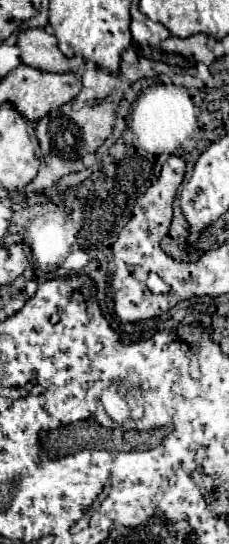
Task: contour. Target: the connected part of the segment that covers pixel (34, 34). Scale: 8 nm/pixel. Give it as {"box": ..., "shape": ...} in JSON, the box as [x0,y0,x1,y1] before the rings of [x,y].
{"box":[18,27,84,73],"shape":[[[38,27],[20,31],[18,47],[22,63],[42,71],[54,71],[54,73],[78,71],[78,67],[84,63],[82,57],[66,57],[58,49],[56,37],[50,35],[46,29]]]}

